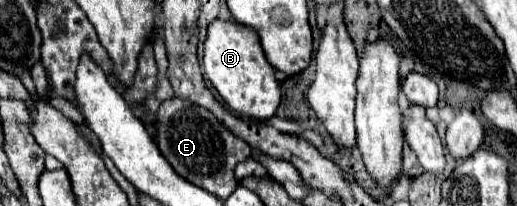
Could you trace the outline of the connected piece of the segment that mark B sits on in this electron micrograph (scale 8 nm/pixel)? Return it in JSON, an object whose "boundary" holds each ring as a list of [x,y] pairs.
{"boundary":[[[211,22],[205,40],[203,66],[213,88],[235,114],[249,116],[261,122],[275,116],[281,102],[281,90],[275,78],[275,70],[263,54],[259,36],[251,28],[237,22]]]}

